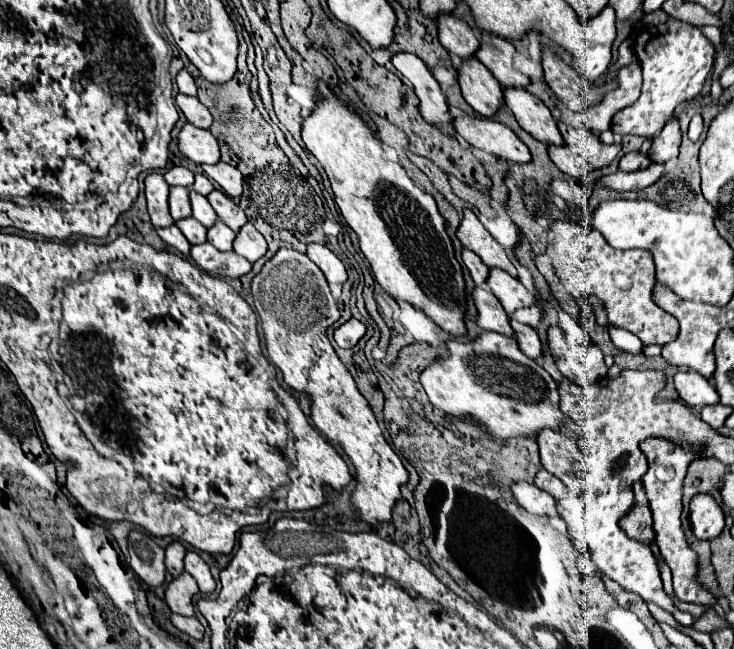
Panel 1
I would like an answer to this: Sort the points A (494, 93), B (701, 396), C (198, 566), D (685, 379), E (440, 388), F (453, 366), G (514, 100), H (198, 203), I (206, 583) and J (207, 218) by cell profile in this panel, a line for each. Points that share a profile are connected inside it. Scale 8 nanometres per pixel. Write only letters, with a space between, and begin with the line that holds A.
A
B D
C I
E F
G
H J

